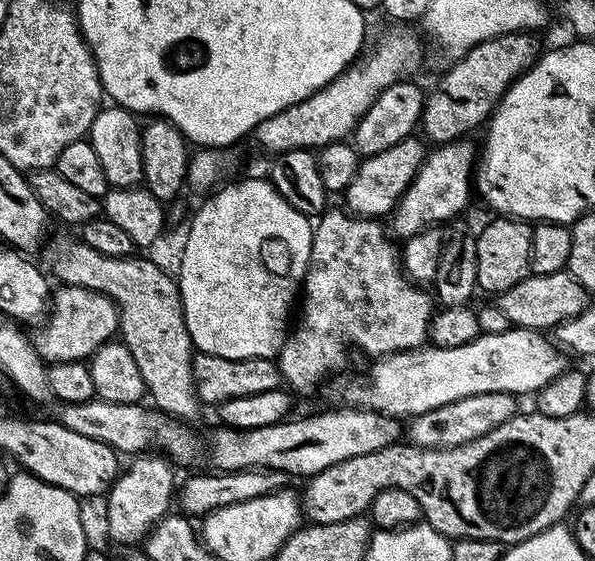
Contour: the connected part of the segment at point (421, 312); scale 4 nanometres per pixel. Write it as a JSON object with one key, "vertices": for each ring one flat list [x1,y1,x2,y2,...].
{"vertices":[[342,209,327,210,313,224,314,240,310,260,300,288,302,316,298,324,296,319,289,328,276,356,281,382,291,392,310,391,320,386,329,375,336,374,346,363,346,346,350,342,354,342,369,357,381,357,394,355,398,351,416,351,429,340,430,321,436,314,435,300,425,286,408,278,402,269,395,240,388,234,387,228,383,224,382,228,380,224,378,219,368,219]]}

